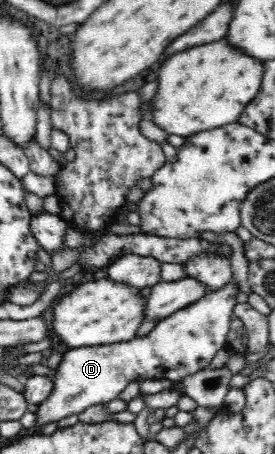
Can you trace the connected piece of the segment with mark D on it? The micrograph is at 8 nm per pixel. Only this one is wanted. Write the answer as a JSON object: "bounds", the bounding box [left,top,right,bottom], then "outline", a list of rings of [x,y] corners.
{"bounds":[20,284,238,435],"outline":[[[229,284],[204,295],[198,302],[171,314],[161,320],[154,330],[129,342],[109,344],[109,346],[87,346],[87,348],[69,349],[62,358],[51,378],[53,390],[38,406],[35,425],[20,435],[41,433],[42,428],[50,423],[57,423],[67,416],[85,412],[91,406],[105,405],[119,396],[131,380],[181,381],[187,374],[208,368],[215,354],[228,346],[226,344],[231,315],[237,305],[238,284]]]}

